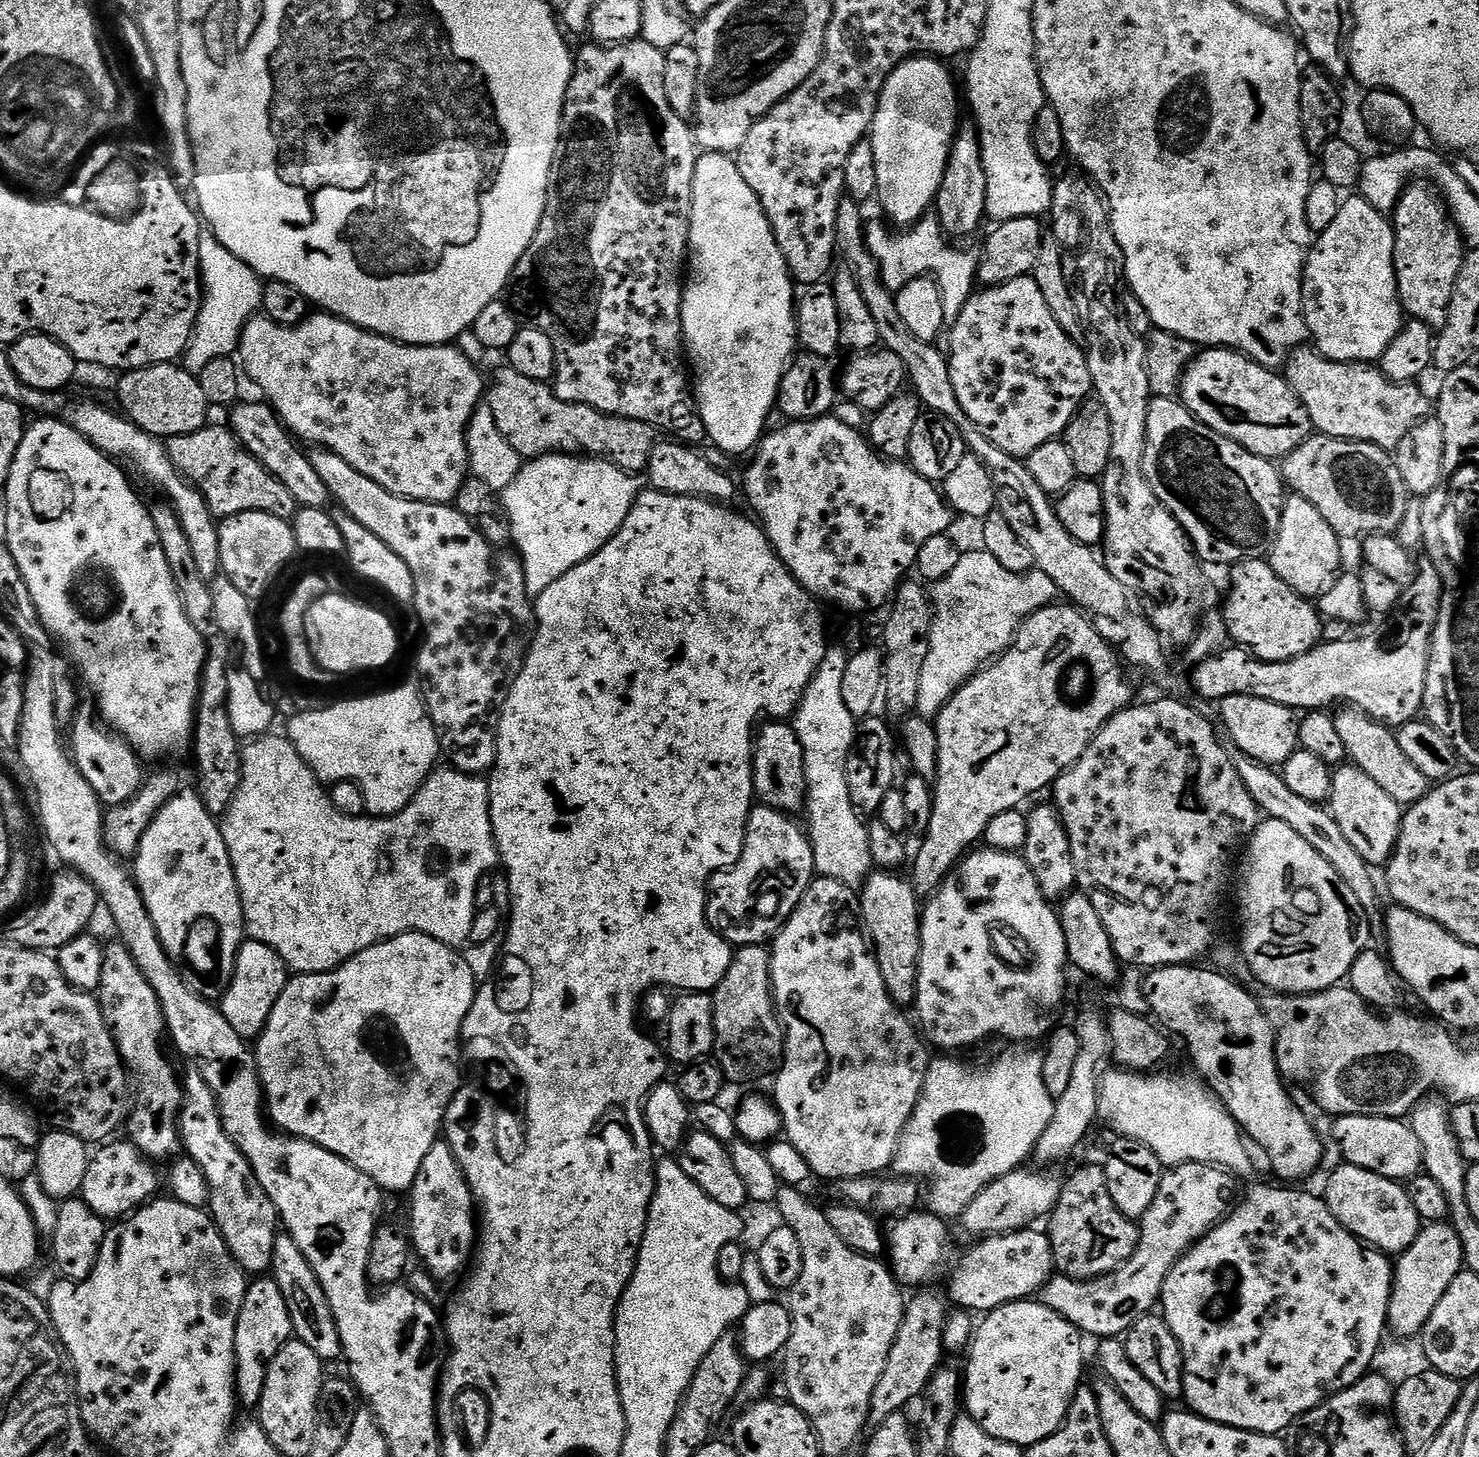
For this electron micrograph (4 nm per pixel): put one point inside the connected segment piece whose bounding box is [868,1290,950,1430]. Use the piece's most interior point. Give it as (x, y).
(915, 1357)

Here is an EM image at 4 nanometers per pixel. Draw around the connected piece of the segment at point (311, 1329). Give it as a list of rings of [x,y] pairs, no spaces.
[[[287,1234],[277,1235],[272,1255],[271,1279],[278,1282],[282,1290],[282,1298],[286,1298],[286,1310],[290,1310],[290,1322],[295,1339],[301,1340],[318,1358],[331,1362],[335,1356],[341,1355],[340,1335],[334,1322],[334,1314],[330,1310],[330,1302],[326,1302],[326,1294],[310,1266],[306,1262],[306,1254],[298,1250],[294,1238]]]

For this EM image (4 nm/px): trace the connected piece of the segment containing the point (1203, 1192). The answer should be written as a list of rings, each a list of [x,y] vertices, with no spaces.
[[[1215,1164],[1169,1167],[1149,1209],[1138,1220],[1140,1241],[1131,1258],[1110,1274],[1093,1280],[1053,1275],[1038,1293],[1040,1303],[1069,1320],[1085,1337],[1123,1337],[1138,1318],[1149,1315],[1157,1307],[1160,1292],[1175,1264],[1228,1215],[1230,1205],[1237,1199],[1236,1184],[1237,1177]]]

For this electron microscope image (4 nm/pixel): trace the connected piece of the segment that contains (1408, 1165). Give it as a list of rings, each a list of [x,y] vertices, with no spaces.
[[[1338,1116],[1332,1132],[1347,1163],[1397,1182],[1407,1182],[1423,1169],[1422,1146],[1411,1123],[1390,1116]]]

